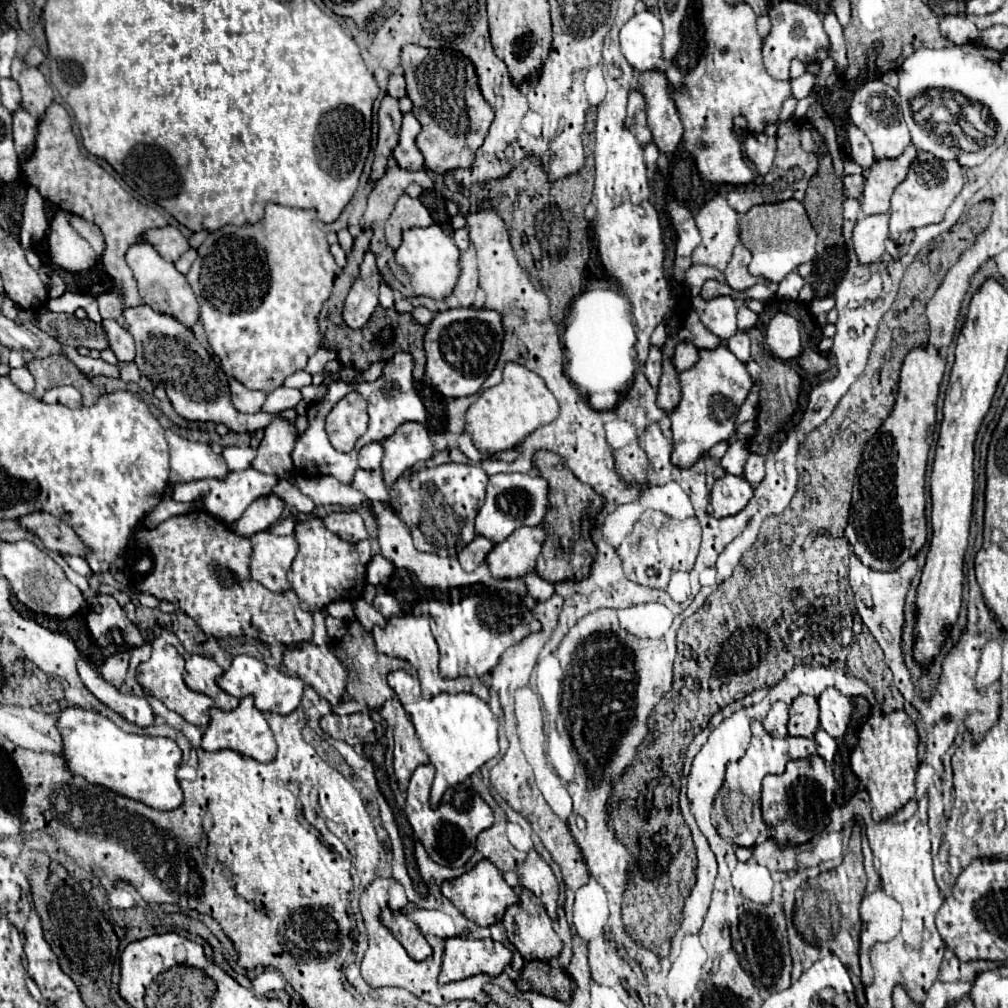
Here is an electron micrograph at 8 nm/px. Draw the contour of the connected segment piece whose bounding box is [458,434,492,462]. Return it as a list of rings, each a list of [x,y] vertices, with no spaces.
[[[461,434],[458,439],[459,449],[473,462],[491,460],[492,454],[479,451],[467,434]]]

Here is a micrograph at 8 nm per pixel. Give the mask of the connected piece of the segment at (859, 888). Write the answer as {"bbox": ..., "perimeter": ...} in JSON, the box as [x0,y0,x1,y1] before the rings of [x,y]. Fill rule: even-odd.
{"bbox":[793,827,865,993],"perimeter":[[[859,827],[853,829],[849,849],[843,857],[843,863],[837,869],[823,872],[814,878],[808,878],[796,892],[793,923],[798,933],[810,944],[829,949],[841,959],[847,967],[851,981],[859,993],[863,993],[861,971],[859,971],[859,933],[861,933],[861,915],[859,905],[865,891],[865,871],[861,855],[861,833]]]}

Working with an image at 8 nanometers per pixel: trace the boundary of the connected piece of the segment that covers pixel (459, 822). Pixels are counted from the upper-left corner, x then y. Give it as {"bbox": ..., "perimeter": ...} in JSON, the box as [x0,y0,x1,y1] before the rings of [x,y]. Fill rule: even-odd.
{"bbox":[405,765,493,867],"perimeter":[[[431,765],[417,767],[417,771],[411,777],[409,789],[406,790],[405,813],[417,839],[423,843],[425,851],[429,857],[443,865],[443,867],[463,867],[475,853],[475,841],[481,831],[489,829],[493,825],[493,813],[489,805],[473,791],[467,787],[467,805],[463,809],[457,809],[449,803],[441,803],[435,811],[429,807],[429,789],[435,779],[435,769]]]}

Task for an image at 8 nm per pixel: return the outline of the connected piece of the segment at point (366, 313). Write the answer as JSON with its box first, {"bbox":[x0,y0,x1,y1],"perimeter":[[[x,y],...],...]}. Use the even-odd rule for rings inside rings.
{"bbox":[343,251,381,329],"perimeter":[[[371,251],[365,253],[359,269],[359,277],[355,279],[343,307],[343,319],[351,329],[361,329],[369,321],[373,309],[379,303],[377,295],[381,277],[375,265],[375,255]]]}

